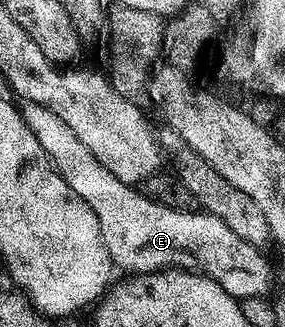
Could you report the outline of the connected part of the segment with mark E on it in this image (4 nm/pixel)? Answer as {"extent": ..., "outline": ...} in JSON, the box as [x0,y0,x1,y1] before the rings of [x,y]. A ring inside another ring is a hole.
{"extent":[23,105,268,300],"outline":[[[27,105],[23,113],[23,119],[27,128],[38,140],[40,147],[52,161],[52,167],[56,173],[64,179],[66,186],[94,210],[94,218],[98,218],[98,226],[102,234],[102,242],[110,254],[113,265],[117,269],[125,268],[123,271],[128,274],[139,274],[141,272],[159,272],[166,268],[183,268],[186,272],[199,272],[201,276],[208,276],[214,282],[226,290],[226,294],[235,296],[237,300],[245,300],[251,296],[264,296],[267,293],[268,260],[261,249],[255,248],[250,242],[238,238],[222,218],[214,218],[214,214],[203,210],[174,210],[154,202],[150,197],[144,195],[139,187],[122,182],[78,142],[78,134],[54,114],[54,110],[46,110],[36,105]]]}

